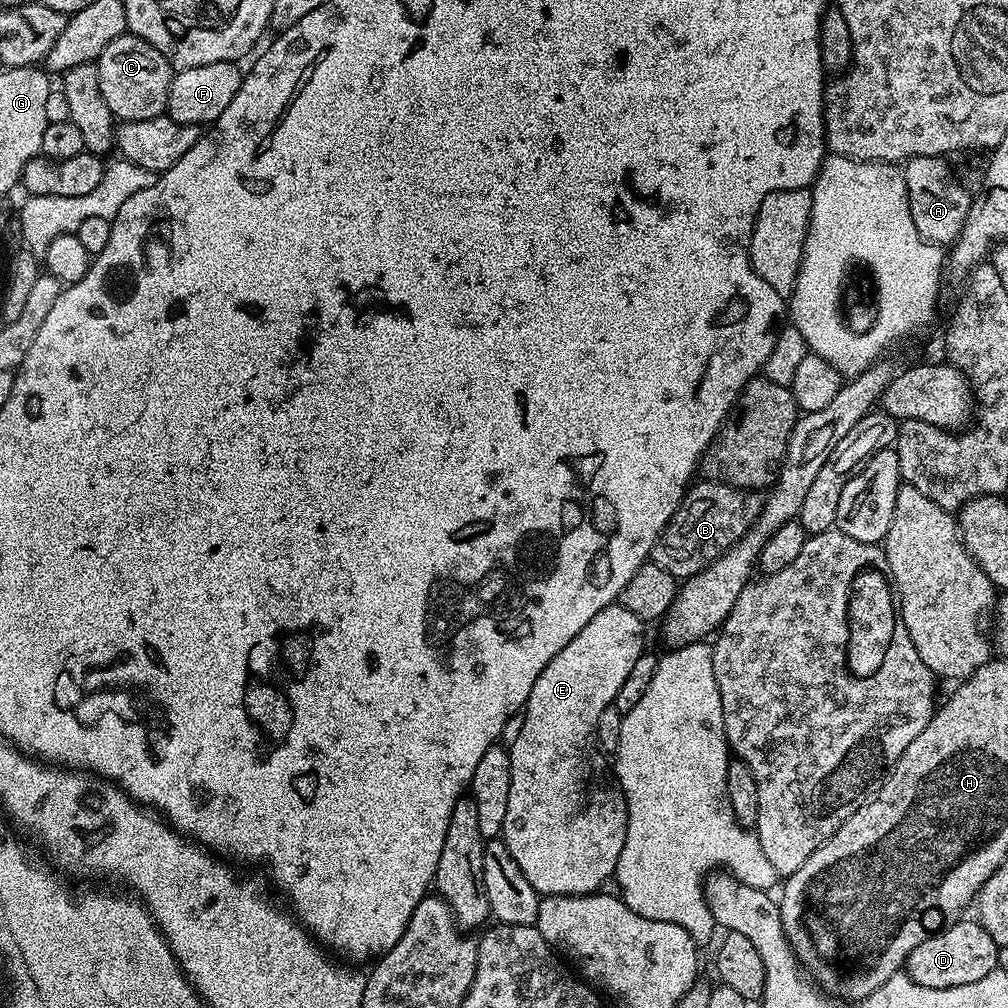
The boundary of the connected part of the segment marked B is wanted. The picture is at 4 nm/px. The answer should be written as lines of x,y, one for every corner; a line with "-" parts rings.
701,479
689,487
688,495
654,542
651,563
662,566
677,581
698,574
723,552
730,550
751,530
764,508
765,497
759,491
736,488
718,480

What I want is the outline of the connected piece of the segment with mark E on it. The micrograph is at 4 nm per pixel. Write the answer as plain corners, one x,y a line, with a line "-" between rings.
618,602
598,610
598,614
594,614
594,618
590,618
590,622
586,622
586,626
582,626
582,630
578,630
578,634
574,634
574,638
570,638
566,650
558,650
558,654
554,654
554,658
550,658
550,666
546,666
546,670
542,670
542,674
538,674
538,682
534,682
534,690
530,690
530,698
524,703
521,730
514,744
508,748
510,754
510,806
506,806
506,822
502,839
510,850
510,854
514,854
514,862
518,862
522,874
526,874
530,886
534,886
534,890
541,897
591,896
593,892
601,891
607,880
609,883
615,877
618,858
622,854
622,846
626,842
628,803
625,802
624,794
619,787
613,786
611,783
609,783
610,785
604,784
603,778
600,777
600,756
592,749
592,739
596,736
600,715
607,708
613,707
618,690
622,690
622,682
626,682
626,677
634,667
634,662
638,662
638,658
646,650
644,628
646,628
645,621
640,620
638,614
630,614
630,610
626,610

